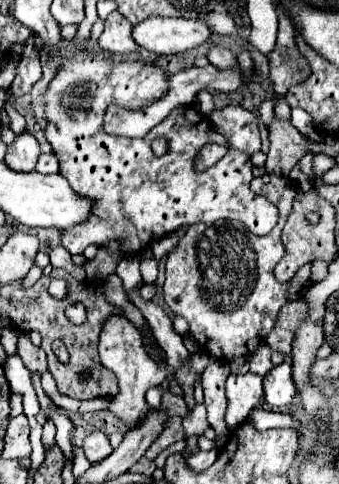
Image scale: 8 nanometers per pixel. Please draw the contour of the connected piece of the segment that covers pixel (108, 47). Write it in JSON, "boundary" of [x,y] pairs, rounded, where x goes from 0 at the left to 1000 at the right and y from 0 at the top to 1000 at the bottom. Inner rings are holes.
{"boundary":[[[336,23],[307,43],[307,64],[289,81],[289,93],[330,114],[378,114],[389,105],[407,105],[407,93],[395,93],[395,81],[383,81],[383,64],[383,43]]]}

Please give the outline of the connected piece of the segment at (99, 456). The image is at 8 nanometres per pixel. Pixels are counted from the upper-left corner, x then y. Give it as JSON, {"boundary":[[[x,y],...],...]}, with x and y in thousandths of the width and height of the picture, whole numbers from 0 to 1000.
{"boundary":[[[277,890],[277,895],[254,899],[248,915],[242,915],[242,928],[248,928],[248,940],[265,957],[295,957],[301,948],[313,948],[330,936],[319,903],[295,890]]]}

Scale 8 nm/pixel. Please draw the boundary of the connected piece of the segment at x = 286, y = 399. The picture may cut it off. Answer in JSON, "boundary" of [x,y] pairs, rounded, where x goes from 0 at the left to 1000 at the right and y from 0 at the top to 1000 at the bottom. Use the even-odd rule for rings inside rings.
{"boundary":[[[832,750],[814,754],[785,779],[779,779],[779,820],[785,833],[802,841],[838,841],[861,833],[873,808],[867,787],[855,783],[855,754]]]}

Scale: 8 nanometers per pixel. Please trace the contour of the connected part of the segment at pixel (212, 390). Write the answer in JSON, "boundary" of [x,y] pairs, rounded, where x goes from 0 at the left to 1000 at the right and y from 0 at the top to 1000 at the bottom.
{"boundary":[[[637,746],[608,758],[596,771],[602,783],[602,837],[614,841],[614,874],[637,886],[649,903],[667,890],[661,853],[667,853],[667,808],[661,787],[678,775],[673,746]]]}

